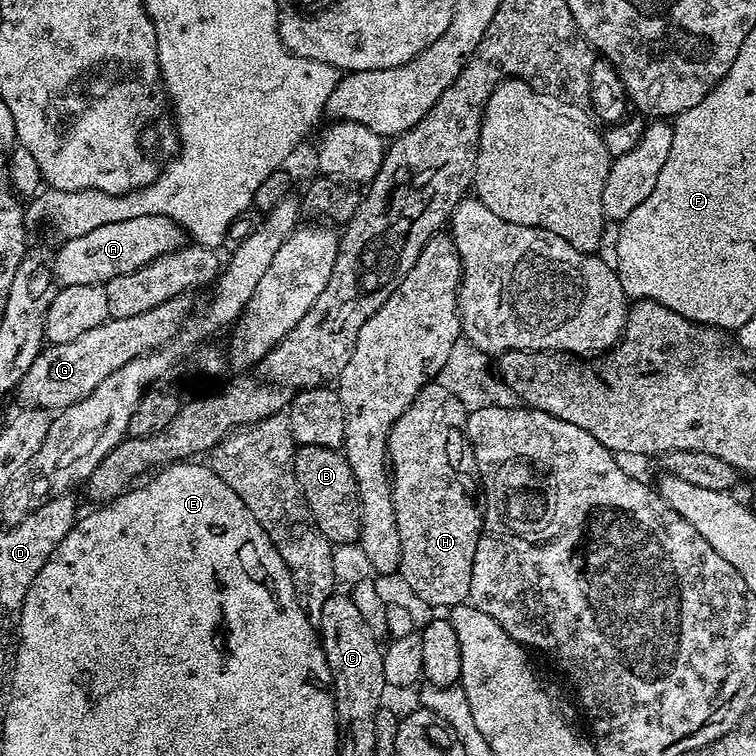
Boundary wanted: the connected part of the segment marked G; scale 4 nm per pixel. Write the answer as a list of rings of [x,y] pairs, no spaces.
[[[187,295],[175,296],[143,314],[131,315],[130,318],[109,318],[94,330],[78,334],[74,342],[44,346],[31,363],[29,372],[21,379],[19,403],[29,408],[59,410],[74,406],[74,402],[82,402],[82,398],[86,398],[86,394],[90,394],[103,378],[108,378],[142,353],[156,351],[171,343],[191,315],[192,304],[188,299]]]

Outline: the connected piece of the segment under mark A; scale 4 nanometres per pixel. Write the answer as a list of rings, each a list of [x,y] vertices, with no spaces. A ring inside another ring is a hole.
[[[147,216],[146,218],[129,218],[127,222],[110,222],[110,226],[98,226],[98,230],[90,230],[90,234],[69,236],[64,245],[56,252],[56,261],[52,260],[50,267],[55,273],[55,282],[60,286],[86,286],[87,284],[107,284],[110,278],[118,278],[118,274],[130,274],[167,252],[175,252],[184,247],[186,233],[179,224],[174,223],[169,216]]]

